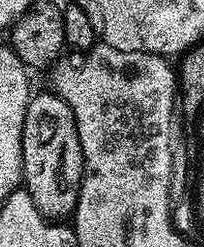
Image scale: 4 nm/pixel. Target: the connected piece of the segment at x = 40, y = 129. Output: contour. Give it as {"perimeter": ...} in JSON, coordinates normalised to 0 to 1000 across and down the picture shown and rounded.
{"perimeter":[[[176,368],[123,445],[103,745],[206,874],[255,899],[309,899],[377,834],[387,757],[407,733],[407,611],[358,445],[338,445],[338,429],[265,368],[225,368]]]}

